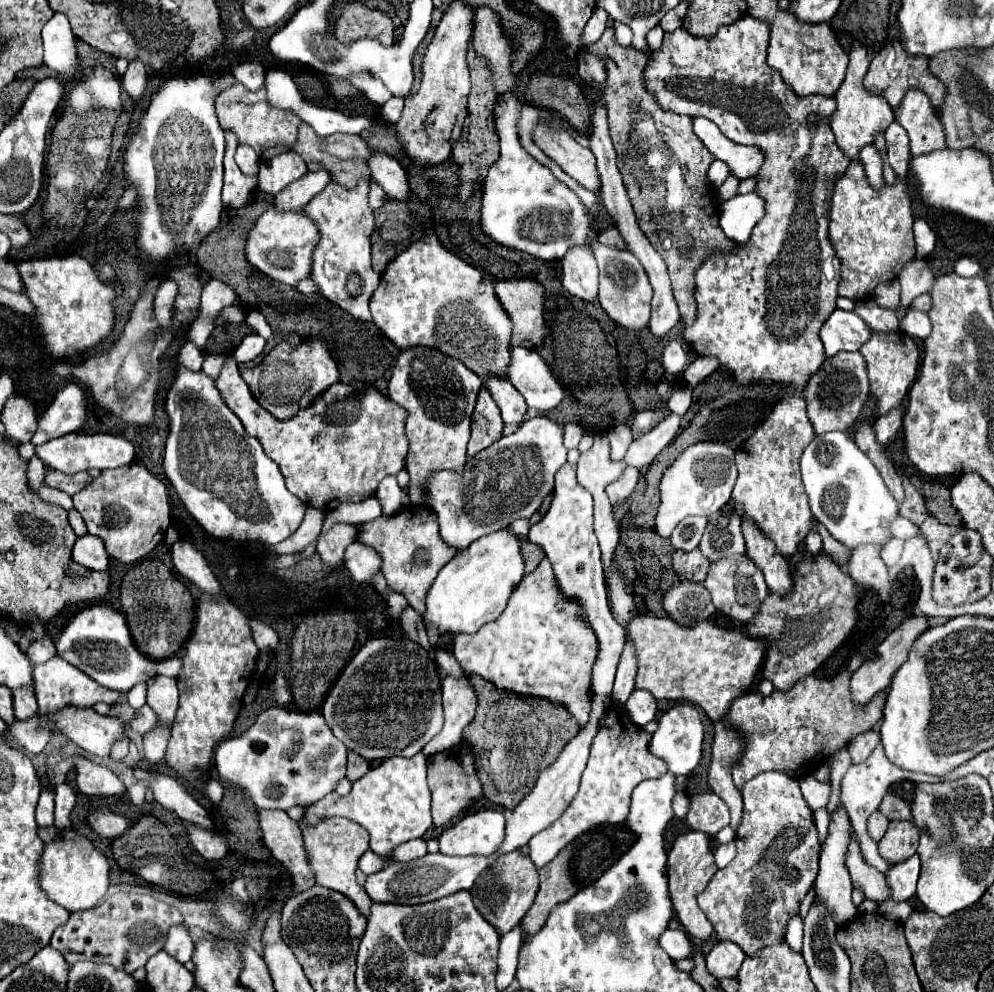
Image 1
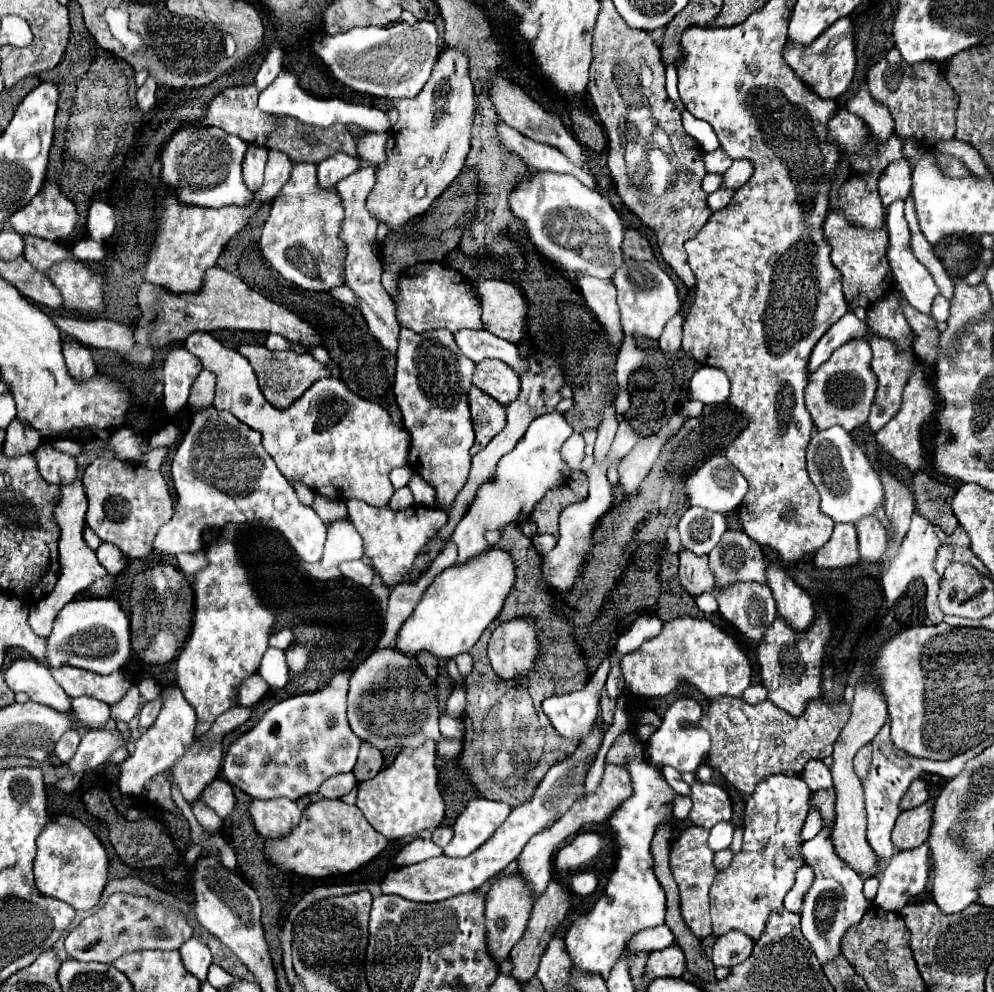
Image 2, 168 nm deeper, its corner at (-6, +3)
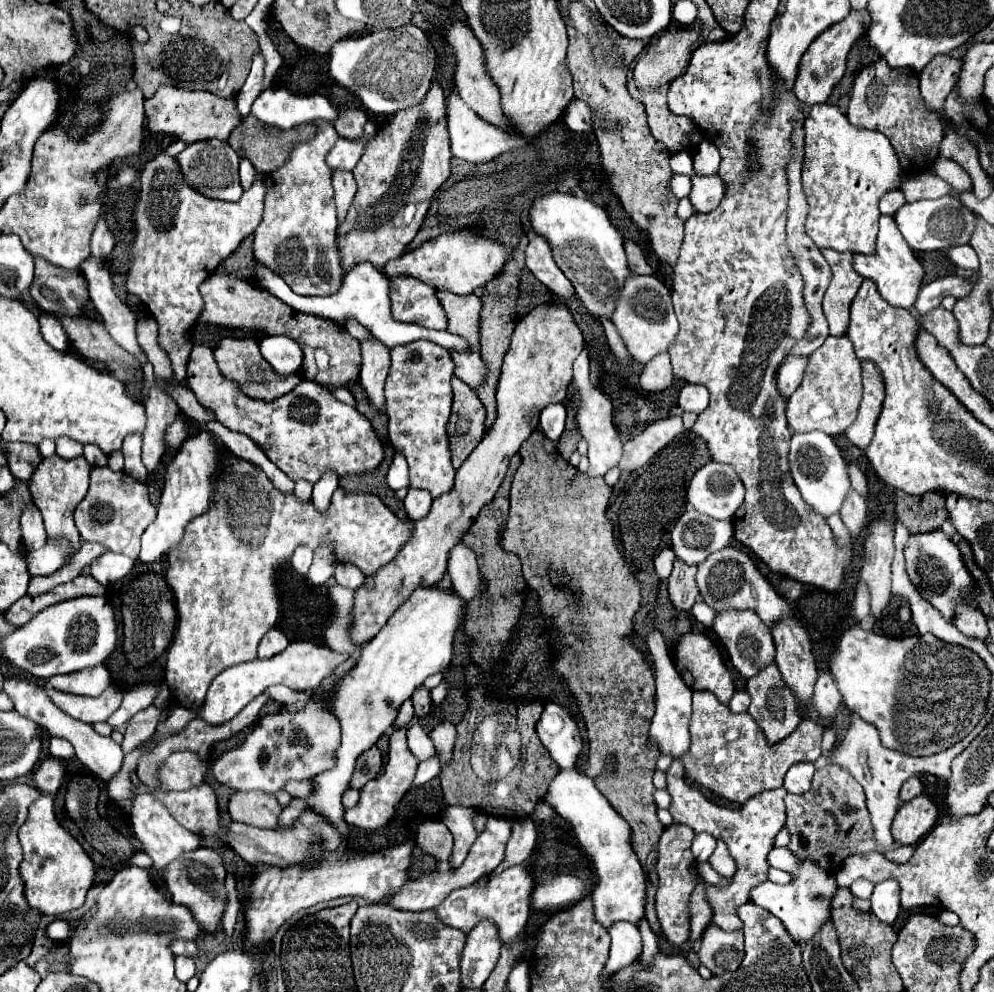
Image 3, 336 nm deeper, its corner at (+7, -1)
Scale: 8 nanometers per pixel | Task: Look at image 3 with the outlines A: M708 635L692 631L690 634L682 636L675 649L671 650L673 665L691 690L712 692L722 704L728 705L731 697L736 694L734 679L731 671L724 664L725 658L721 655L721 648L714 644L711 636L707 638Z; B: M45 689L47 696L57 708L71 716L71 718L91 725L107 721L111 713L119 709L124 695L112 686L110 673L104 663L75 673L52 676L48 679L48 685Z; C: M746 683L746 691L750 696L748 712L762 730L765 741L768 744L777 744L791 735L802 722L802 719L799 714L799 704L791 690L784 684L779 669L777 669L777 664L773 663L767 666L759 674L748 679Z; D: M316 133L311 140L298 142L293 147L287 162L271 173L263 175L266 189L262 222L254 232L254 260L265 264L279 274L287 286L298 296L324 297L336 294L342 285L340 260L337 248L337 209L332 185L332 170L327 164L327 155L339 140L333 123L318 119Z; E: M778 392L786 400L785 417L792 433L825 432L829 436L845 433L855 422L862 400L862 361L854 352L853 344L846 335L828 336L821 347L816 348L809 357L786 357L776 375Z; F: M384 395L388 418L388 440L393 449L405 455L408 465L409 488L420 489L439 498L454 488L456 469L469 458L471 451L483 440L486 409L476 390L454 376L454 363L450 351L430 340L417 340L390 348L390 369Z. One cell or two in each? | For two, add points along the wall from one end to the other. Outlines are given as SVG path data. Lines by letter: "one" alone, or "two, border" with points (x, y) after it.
A: one
B: two, border (48, 685), (68, 693), (89, 696), (97, 696), (111, 685)
C: one
D: one
E: two, border (808, 357), (799, 383), (786, 401)
F: two, border (453, 374), (451, 409), (445, 431), (450, 461), (456, 468)

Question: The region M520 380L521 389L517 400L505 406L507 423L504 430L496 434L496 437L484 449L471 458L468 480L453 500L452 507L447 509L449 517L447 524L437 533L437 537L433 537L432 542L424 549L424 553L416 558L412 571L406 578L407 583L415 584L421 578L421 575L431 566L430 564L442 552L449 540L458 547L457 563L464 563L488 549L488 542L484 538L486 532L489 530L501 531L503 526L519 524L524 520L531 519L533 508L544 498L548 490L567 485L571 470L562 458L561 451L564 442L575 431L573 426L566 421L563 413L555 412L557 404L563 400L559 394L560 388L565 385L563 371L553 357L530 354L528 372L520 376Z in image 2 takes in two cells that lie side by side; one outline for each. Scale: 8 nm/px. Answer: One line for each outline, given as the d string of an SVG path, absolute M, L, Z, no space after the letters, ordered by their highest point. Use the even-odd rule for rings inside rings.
M530 354L528 372L520 376L520 380L521 389L517 400L505 406L507 423L505 424L504 430L496 434L496 437L494 437L484 449L480 450L478 454L475 454L474 457L471 458L468 480L462 490L457 494L455 500L453 500L452 507L447 509L449 517L447 524L437 533L437 537L433 537L432 542L424 549L424 553L421 553L421 555L416 558L412 571L409 572L409 577L406 578L407 583L415 584L428 567L431 566L430 564L432 564L434 559L442 552L445 544L449 541L450 535L452 535L453 530L455 530L456 524L459 524L460 519L462 519L464 513L467 512L468 505L475 499L479 487L494 477L496 465L499 463L500 457L507 455L507 452L511 452L513 448L515 448L516 444L519 443L519 440L524 436L532 420L544 414L554 412L557 404L563 400L559 391L560 388L565 385L565 379L563 371L561 371L553 357Z
M554 411L532 420L515 448L500 457L494 477L479 487L475 499L468 505L467 512L450 535L449 540L458 547L457 563L464 563L488 549L488 542L484 538L486 532L501 531L503 526L531 519L533 508L548 490L567 485L571 470L562 458L561 451L573 432L573 426L566 421L563 413Z

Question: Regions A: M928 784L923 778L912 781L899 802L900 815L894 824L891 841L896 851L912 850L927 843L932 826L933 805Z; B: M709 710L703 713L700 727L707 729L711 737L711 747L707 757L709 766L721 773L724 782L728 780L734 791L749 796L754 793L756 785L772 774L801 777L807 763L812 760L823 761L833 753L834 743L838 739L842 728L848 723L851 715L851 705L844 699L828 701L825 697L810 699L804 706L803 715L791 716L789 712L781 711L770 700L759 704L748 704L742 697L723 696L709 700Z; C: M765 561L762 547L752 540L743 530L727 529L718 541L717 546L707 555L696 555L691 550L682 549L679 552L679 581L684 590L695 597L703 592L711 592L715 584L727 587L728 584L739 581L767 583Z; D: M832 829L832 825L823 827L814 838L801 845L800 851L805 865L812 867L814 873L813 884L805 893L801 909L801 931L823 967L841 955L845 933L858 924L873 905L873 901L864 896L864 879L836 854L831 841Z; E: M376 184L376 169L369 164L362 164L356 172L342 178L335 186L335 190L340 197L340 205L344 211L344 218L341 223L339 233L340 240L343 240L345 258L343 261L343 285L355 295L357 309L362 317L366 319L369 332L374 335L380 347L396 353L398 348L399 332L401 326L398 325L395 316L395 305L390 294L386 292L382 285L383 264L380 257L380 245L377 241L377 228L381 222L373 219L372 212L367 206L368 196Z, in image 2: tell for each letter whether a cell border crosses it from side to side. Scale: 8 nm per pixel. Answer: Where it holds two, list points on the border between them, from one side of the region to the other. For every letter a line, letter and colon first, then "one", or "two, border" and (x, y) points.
A: two, border (929, 802), (920, 803), (910, 809), (903, 809), (901, 811)
B: one
C: two, border (707, 554), (708, 565), (716, 583)
D: one
E: one

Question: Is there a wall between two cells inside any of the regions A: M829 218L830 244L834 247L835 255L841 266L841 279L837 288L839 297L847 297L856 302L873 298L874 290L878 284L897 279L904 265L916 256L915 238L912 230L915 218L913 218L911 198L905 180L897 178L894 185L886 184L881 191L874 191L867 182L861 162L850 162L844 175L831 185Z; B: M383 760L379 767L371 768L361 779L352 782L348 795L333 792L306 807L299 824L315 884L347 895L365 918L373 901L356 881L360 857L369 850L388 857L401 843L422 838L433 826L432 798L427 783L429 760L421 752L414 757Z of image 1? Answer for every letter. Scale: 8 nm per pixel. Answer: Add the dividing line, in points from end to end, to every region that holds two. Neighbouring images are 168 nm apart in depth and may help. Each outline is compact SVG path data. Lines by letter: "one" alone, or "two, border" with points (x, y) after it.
A: one
B: two, border (301, 830), (307, 824), (326, 817), (345, 816), (355, 820), (365, 829), (370, 849)

